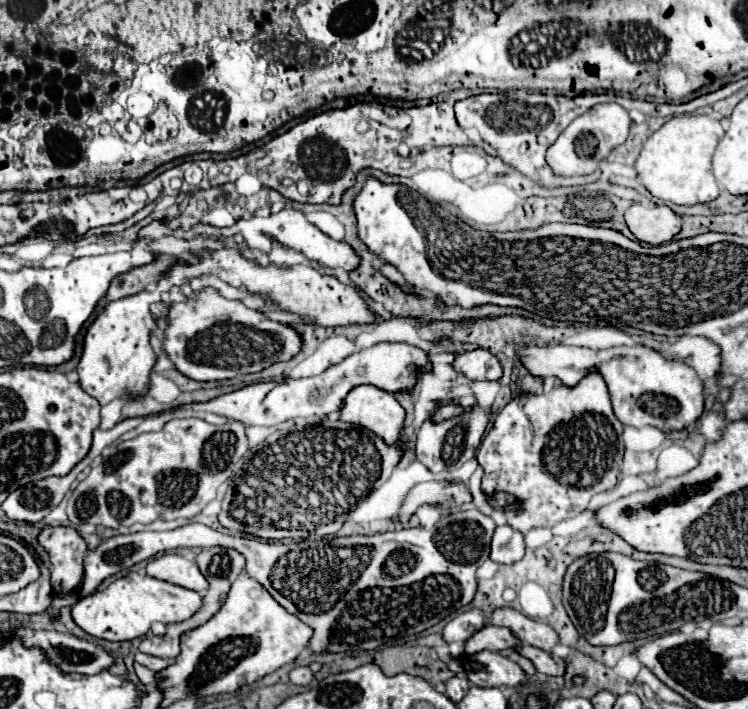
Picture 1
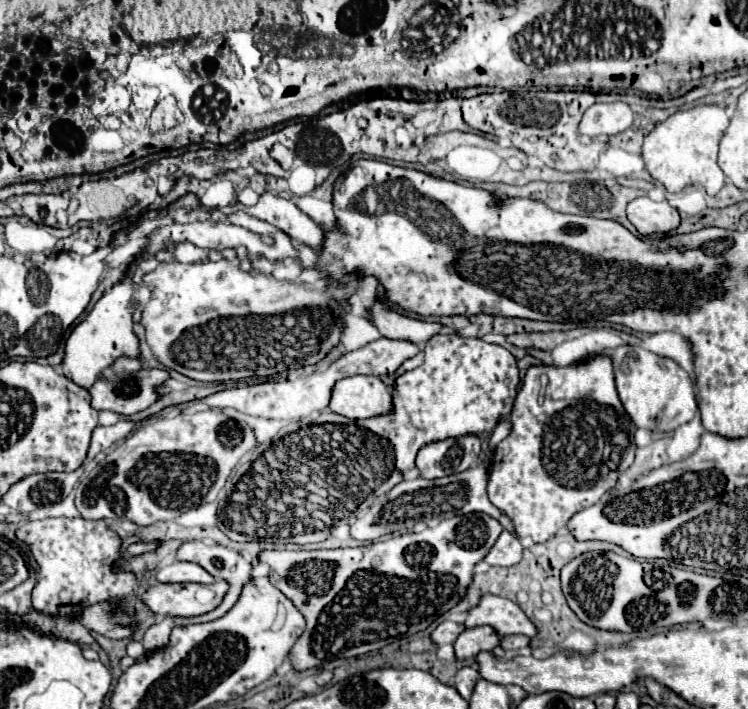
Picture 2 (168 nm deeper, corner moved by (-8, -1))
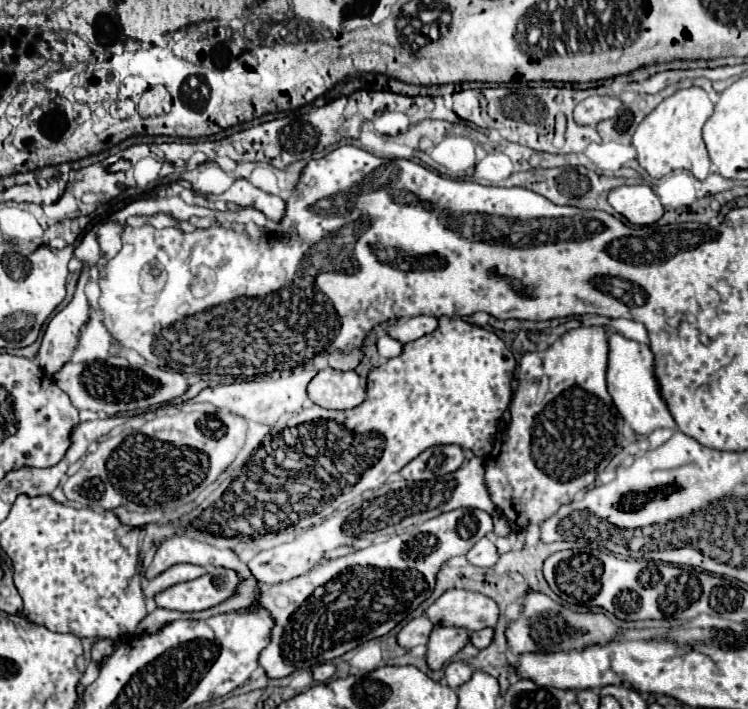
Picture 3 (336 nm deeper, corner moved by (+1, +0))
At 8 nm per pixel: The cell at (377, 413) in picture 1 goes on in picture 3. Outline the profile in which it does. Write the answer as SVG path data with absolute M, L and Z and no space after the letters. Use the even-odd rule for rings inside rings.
M325 368L313 378L307 386L307 394L317 406L327 410L351 410L367 398L365 384L357 372L333 368Z

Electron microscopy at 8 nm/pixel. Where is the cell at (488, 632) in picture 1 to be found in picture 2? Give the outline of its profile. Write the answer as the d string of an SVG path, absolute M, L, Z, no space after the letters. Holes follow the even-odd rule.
M488 625L464 629L458 635L458 639L454 641L456 659L458 661L466 661L466 659L474 659L482 651L492 651L498 645L498 639L500 637Z

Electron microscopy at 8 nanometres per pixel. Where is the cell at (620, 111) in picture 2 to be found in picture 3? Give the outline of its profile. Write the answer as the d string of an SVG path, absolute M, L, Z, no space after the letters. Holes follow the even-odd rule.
M591 96L577 104L575 122L581 126L597 126L603 120L609 120L617 114L621 102L611 96Z

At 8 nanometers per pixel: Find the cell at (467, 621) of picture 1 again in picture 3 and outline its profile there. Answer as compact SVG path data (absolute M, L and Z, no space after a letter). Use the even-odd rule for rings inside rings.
M419 616L415 620L411 620L409 624L405 624L401 628L401 632L397 634L397 642L405 648L405 650L411 650L419 644L427 644L427 638L433 630L433 622L427 618L427 616Z

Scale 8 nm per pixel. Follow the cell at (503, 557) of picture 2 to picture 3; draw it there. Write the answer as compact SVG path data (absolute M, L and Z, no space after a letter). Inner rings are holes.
M481 538L469 552L467 552L467 560L473 566L495 566L495 562L499 560L497 548L489 538Z

